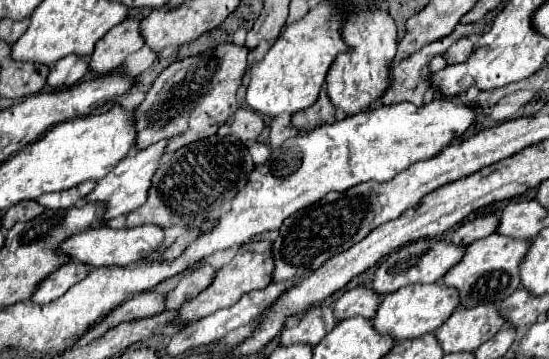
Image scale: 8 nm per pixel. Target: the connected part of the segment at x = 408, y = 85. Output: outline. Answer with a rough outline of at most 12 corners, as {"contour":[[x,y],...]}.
{"contour":[[458,24],[390,68],[384,106],[424,104],[428,64],[464,36],[482,36],[484,24]]}

